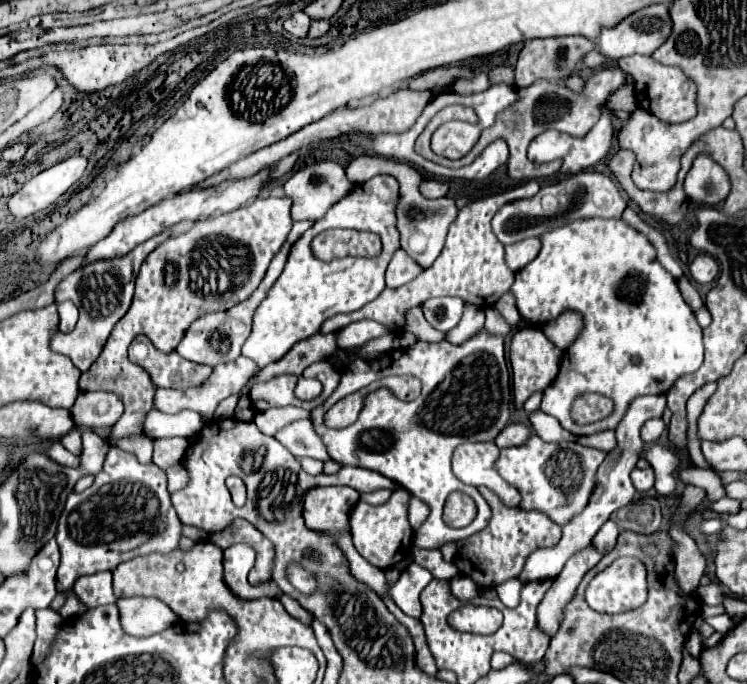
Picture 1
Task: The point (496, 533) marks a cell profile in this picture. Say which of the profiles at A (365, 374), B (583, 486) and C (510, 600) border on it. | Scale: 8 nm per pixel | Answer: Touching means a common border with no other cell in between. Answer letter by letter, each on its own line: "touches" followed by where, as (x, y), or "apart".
A: touches (490, 518)
B: touches (542, 513)
C: touches (505, 581)

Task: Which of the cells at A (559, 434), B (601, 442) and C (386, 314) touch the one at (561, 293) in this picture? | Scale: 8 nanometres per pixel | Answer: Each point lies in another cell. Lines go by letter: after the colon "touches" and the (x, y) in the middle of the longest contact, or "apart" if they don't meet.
A: touches (558, 422)
B: touches (596, 432)
C: touches (512, 282)

